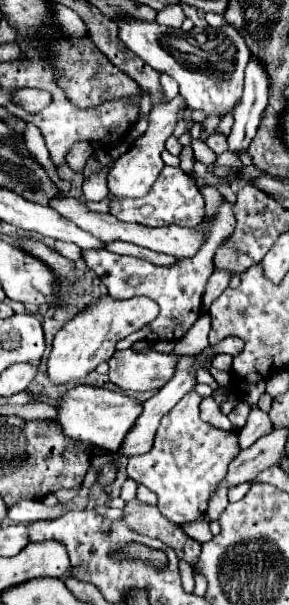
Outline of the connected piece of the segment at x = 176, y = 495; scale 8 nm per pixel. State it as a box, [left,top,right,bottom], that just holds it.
[127,392,239,526]

